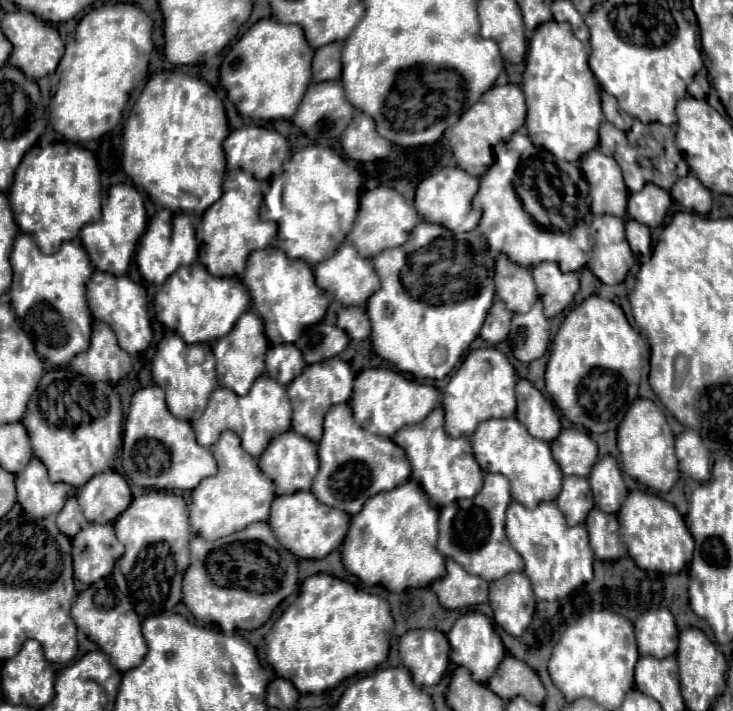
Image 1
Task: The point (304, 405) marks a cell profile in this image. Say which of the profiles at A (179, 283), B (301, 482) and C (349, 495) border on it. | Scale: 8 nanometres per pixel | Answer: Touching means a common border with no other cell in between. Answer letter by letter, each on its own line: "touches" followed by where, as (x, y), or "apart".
A: apart
B: touches (303, 435)
C: touches (324, 416)

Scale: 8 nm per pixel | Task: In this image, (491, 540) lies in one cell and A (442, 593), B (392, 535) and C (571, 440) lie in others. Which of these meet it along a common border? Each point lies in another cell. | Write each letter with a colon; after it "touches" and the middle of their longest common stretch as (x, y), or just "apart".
A: touches (466, 570)
B: touches (437, 537)
C: apart

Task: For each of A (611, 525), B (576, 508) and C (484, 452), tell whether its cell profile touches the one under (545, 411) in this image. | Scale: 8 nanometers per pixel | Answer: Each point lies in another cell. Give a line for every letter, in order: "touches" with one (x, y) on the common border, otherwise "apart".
A: apart
B: apart
C: touches (529, 431)

